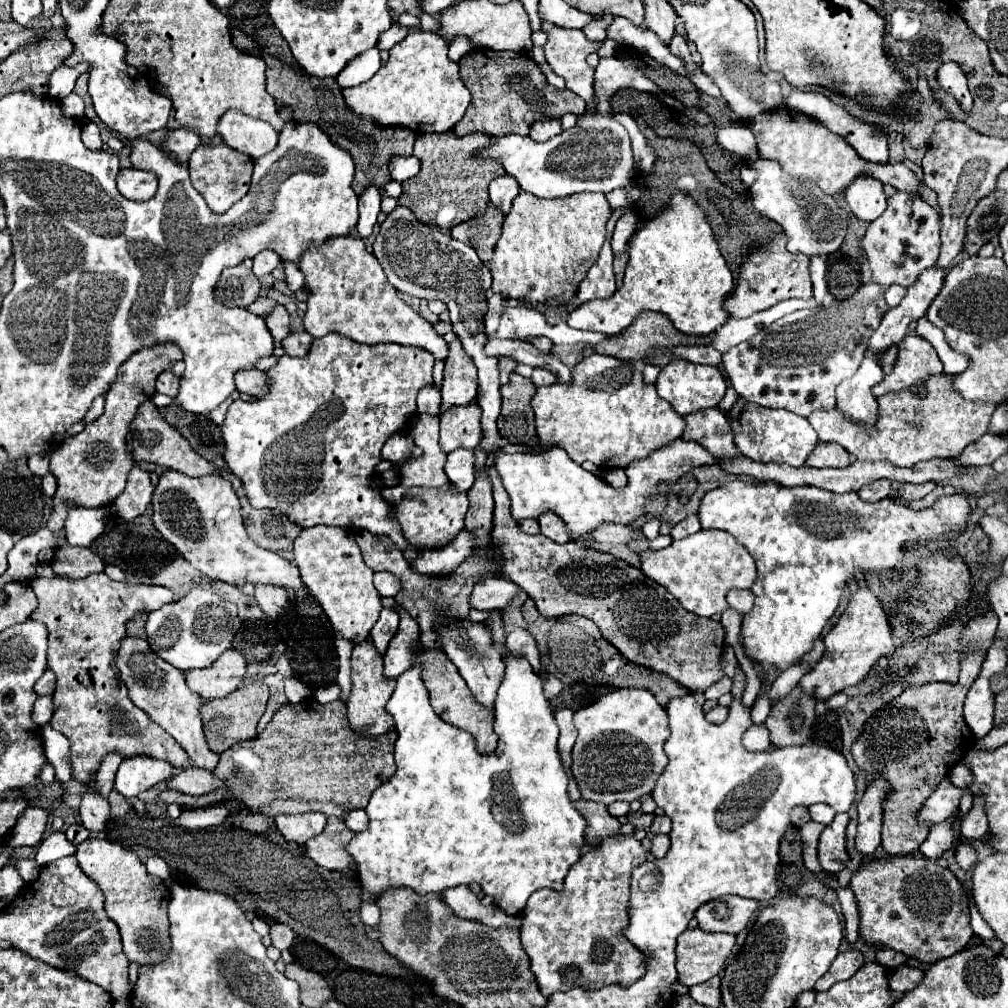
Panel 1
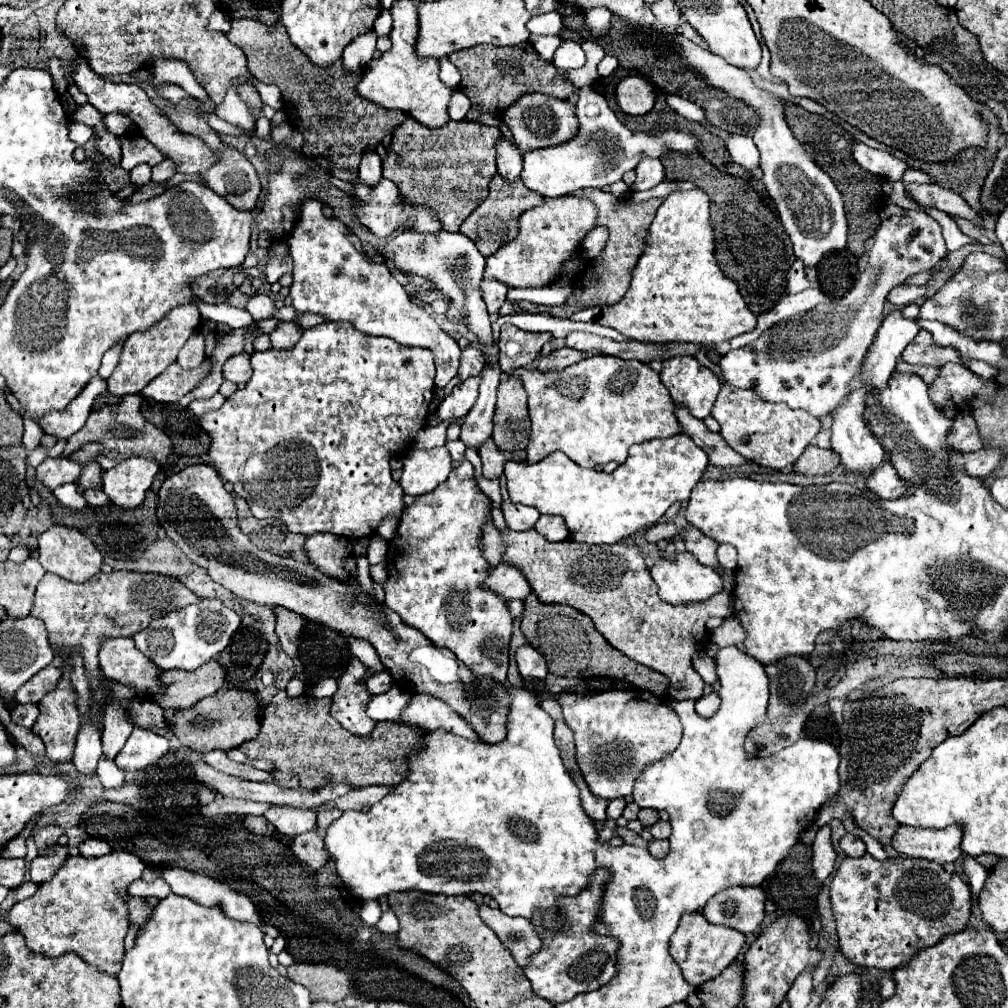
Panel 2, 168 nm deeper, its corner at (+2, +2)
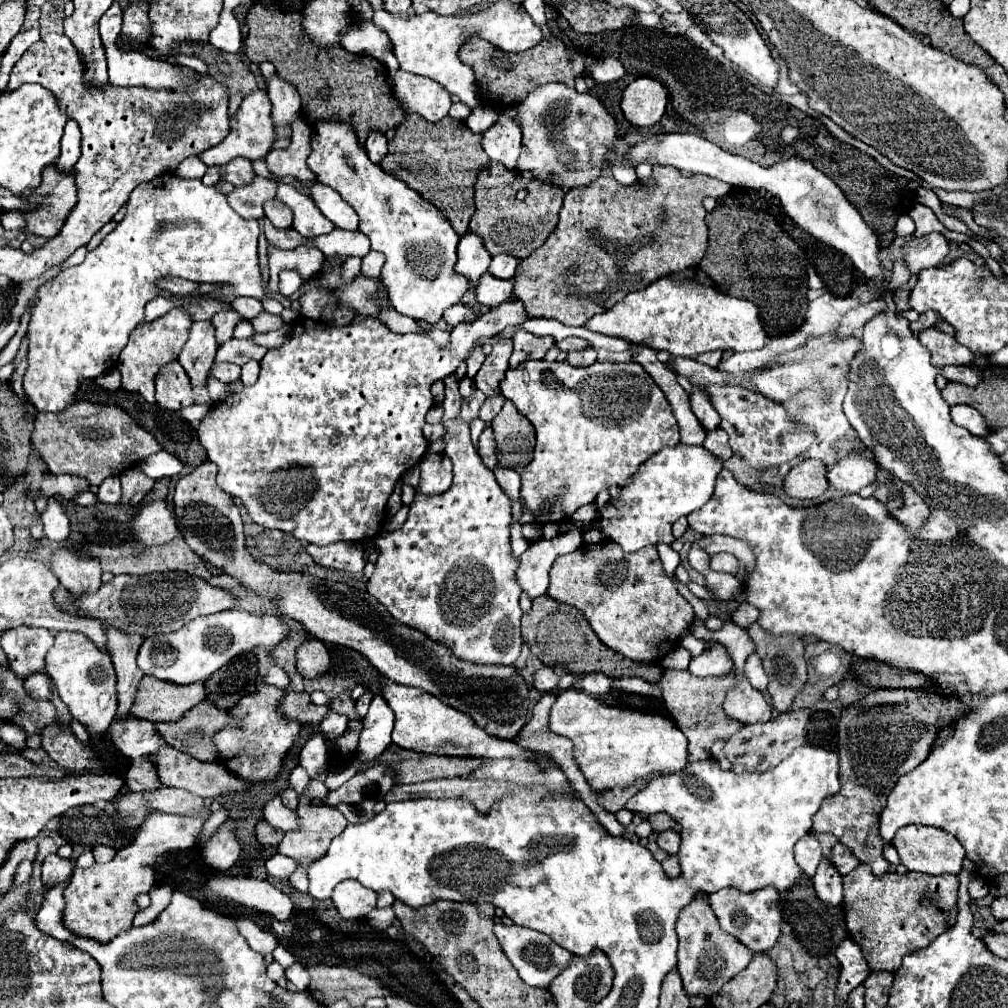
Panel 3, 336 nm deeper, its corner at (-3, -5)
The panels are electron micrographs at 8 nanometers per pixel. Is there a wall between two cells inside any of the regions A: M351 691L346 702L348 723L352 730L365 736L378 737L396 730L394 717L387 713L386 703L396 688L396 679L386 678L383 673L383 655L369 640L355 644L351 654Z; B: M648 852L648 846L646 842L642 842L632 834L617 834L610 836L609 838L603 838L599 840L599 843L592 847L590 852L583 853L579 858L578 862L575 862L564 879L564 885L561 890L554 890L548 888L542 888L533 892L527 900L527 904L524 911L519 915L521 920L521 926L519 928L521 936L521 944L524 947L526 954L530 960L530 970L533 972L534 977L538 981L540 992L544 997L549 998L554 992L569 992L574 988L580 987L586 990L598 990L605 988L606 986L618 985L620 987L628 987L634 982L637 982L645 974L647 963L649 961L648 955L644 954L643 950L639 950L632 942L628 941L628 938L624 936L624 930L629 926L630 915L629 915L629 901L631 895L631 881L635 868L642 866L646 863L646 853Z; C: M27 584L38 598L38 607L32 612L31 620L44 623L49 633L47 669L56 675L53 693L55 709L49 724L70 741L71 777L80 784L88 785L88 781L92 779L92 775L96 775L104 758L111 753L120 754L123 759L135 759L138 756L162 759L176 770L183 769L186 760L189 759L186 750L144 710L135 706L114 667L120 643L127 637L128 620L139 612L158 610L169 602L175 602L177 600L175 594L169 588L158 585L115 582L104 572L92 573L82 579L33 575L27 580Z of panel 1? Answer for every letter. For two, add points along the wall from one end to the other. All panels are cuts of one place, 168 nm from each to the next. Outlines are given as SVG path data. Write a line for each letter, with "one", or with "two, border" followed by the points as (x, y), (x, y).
A: one
B: one
C: one

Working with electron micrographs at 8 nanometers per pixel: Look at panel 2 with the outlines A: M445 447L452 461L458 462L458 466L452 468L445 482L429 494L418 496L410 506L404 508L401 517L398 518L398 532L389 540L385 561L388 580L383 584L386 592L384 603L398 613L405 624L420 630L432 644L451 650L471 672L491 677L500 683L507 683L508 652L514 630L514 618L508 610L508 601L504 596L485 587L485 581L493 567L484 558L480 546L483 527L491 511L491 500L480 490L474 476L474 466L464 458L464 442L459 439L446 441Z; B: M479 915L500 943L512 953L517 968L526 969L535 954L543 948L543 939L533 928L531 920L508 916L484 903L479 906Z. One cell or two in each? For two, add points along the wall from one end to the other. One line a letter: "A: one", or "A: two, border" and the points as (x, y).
A: one
B: one

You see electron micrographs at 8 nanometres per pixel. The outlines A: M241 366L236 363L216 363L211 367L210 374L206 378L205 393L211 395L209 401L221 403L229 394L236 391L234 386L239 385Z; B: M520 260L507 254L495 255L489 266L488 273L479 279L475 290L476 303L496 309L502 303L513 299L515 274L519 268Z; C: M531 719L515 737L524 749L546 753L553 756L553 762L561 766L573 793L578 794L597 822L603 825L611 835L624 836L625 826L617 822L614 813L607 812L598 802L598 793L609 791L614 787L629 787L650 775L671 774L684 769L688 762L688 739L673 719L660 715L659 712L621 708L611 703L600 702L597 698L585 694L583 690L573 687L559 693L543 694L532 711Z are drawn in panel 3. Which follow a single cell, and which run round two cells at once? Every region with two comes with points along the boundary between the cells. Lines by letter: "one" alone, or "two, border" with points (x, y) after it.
A: two, border (209, 374), (222, 382), (234, 385)
B: two, border (488, 271), (498, 278), (511, 280)
C: two, border (556, 693), (549, 711), (548, 727), (573, 743), (574, 760), (586, 783), (597, 793)

